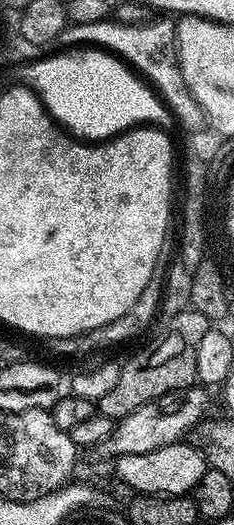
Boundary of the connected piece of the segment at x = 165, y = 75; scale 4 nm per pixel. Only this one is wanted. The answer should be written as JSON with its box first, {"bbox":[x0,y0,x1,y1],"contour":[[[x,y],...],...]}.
{"bbox":[57,19,186,101],"contour":[[[117,19],[85,24],[74,23],[64,28],[57,37],[57,41],[63,45],[69,45],[68,47],[88,45],[118,55],[124,62],[145,76],[166,100],[171,101],[175,94],[178,96],[186,88],[183,70],[179,63],[179,46],[176,43],[175,24],[174,20],[157,21],[151,25],[149,23],[122,24]]]}

